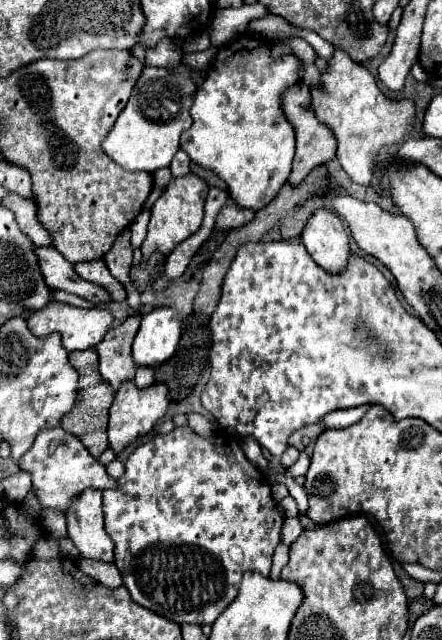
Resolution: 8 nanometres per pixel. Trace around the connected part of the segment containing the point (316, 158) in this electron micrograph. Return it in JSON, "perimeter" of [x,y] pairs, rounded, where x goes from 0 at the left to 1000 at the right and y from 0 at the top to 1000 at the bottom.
{"perimeter":[[[672,127],[667,133],[658,133],[658,139],[640,142],[636,164],[640,164],[640,180],[663,195],[667,214],[672,214],[672,236],[667,236],[663,267],[654,273],[654,286],[676,289],[713,261],[722,261],[722,258],[740,255],[749,245],[758,245],[762,223],[758,223],[753,208],[713,186],[713,177],[704,170],[704,155],[699,155],[699,136],[686,127]]]}

